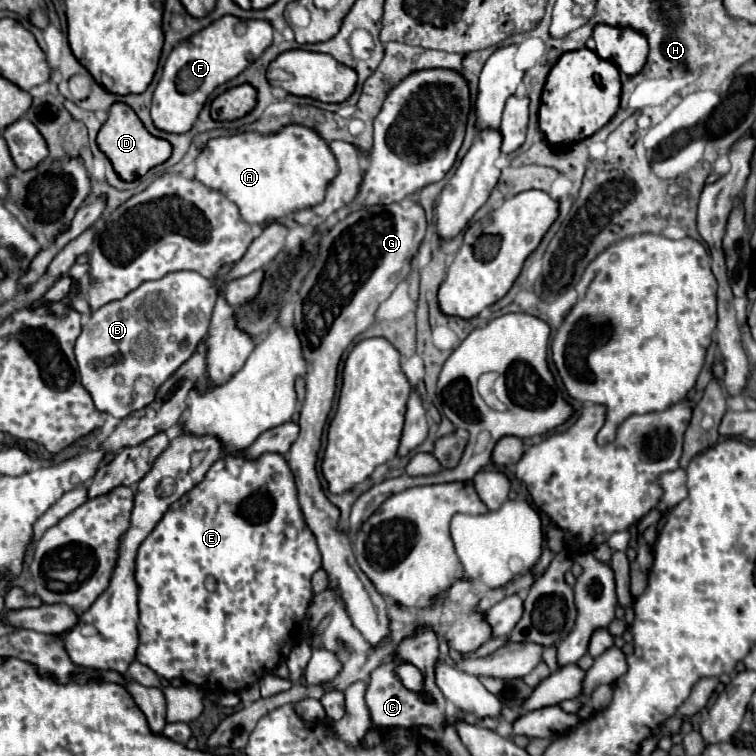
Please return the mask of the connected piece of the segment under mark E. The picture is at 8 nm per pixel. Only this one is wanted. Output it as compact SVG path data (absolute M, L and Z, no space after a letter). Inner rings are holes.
M268 452L268 454L262 454L258 460L244 460L242 456L228 456L228 458L216 460L216 462L210 466L210 470L206 472L204 480L202 480L198 486L194 486L190 492L186 492L178 502L174 502L174 504L168 508L168 512L162 516L162 520L156 524L156 528L148 534L148 538L140 544L140 550L138 550L138 556L136 556L136 584L138 584L138 604L140 604L140 622L138 622L140 644L138 644L136 660L142 662L142 664L146 664L146 666L150 666L158 676L162 676L162 678L166 678L166 680L180 678L180 680L186 682L186 684L194 684L194 686L200 688L200 690L212 690L212 692L216 692L216 694L220 694L220 692L240 692L240 690L244 690L246 686L256 684L262 676L266 676L266 674L262 674L262 672L272 672L280 662L284 662L284 660L288 658L290 650L298 644L298 630L304 630L304 628L302 628L302 626L304 626L304 620L306 620L304 616L306 616L306 610L308 610L310 600L312 600L310 578L312 578L312 574L314 574L320 566L322 566L320 550L318 550L318 544L316 544L316 538L314 538L312 530L306 526L306 522L304 522L304 518L302 518L302 510L300 510L300 506L298 506L298 492L296 492L296 486L294 486L294 476L292 476L292 472L290 472L290 466L288 466L286 458L284 458L282 454L272 454L272 452Z

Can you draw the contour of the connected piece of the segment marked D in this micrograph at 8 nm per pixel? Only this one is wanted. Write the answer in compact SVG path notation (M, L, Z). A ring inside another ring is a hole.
M114 104L108 112L108 120L104 122L104 126L98 132L96 138L98 148L108 156L108 160L112 162L114 172L120 176L120 180L124 182L132 182L140 176L144 176L150 168L166 162L170 158L172 146L166 140L154 138L144 124L140 122L140 118L134 114L134 110L126 104Z

